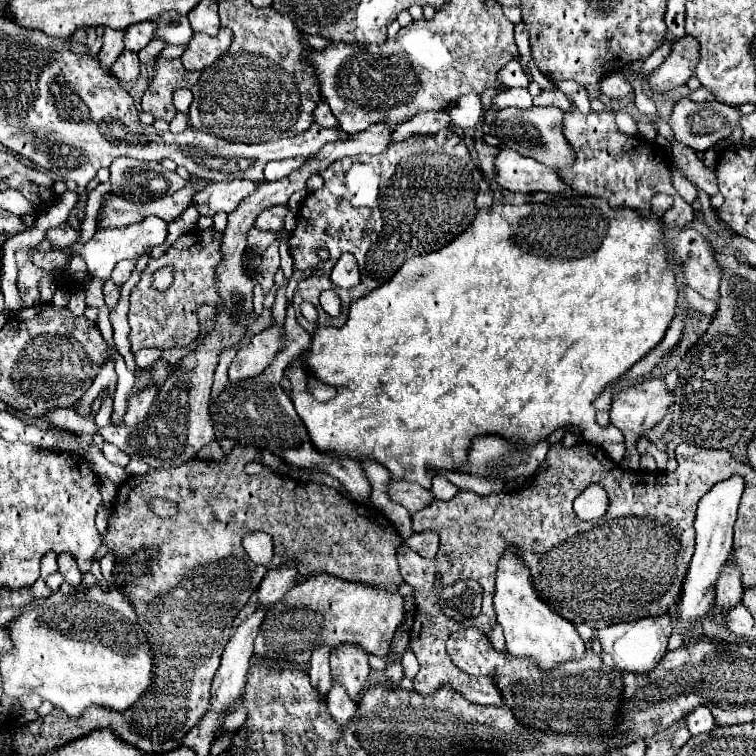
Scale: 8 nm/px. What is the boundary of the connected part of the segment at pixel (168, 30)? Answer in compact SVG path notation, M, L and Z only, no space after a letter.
M164 12L158 20L158 32L156 38L162 38L166 44L188 44L194 36L192 26L186 16L180 16L178 12Z

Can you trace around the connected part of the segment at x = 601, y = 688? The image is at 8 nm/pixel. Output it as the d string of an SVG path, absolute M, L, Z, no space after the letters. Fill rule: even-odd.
M476 628L454 632L448 638L446 648L452 662L466 674L494 676L504 704L508 704L516 718L526 726L582 736L586 734L586 738L608 734L614 726L614 716L618 710L616 700L622 698L622 672L618 668L606 668L600 656L592 652L592 648L586 650L586 658L564 662L548 672L542 672L528 658L514 658L510 654L496 652L490 640Z

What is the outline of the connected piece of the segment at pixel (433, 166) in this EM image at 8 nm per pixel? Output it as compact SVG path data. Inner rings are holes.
M446 128L440 130L438 134L432 134L432 136L416 136L416 138L410 138L406 142L392 142L382 154L376 154L376 156L348 156L348 158L336 160L330 168L326 168L322 172L322 178L324 178L324 186L320 190L316 190L316 192L310 192L304 198L302 208L298 212L298 226L290 236L290 252L292 252L296 268L300 272L304 272L310 266L318 266L320 268L320 276L304 276L298 282L298 288L296 288L294 300L292 300L298 324L304 330L308 330L310 334L314 332L316 326L322 326L322 324L324 326L342 326L346 322L346 318L348 318L348 306L350 306L352 300L358 300L358 298L366 296L368 292L372 292L374 288L378 288L384 282L388 282L408 258L440 250L440 246L438 246L438 230L428 228L428 224L432 224L436 220L438 222L452 220L452 230L462 232L474 222L476 214L482 208L492 206L492 188L484 180L480 168L474 164L464 138L458 136L456 132L446 130ZM318 248L326 248L330 258L322 260L316 254ZM344 252L354 254L356 260L358 260L360 276L362 276L358 288L344 290L344 288L338 288L330 280L330 272L332 272L334 264L338 262L338 258ZM322 290L338 292L338 296L342 300L342 312L336 318L328 316L322 310L322 306L318 302L318 296L320 296ZM304 300L308 300L308 302L312 302L316 306L316 310L318 310L318 320L316 322L308 322L302 316L300 304Z

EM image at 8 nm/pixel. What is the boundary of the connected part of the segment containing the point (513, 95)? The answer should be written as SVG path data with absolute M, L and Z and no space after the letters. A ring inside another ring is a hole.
M510 88L510 90L504 90L504 94L500 94L500 98L494 98L492 104L490 104L490 110L484 112L490 114L494 112L494 106L500 108L506 108L506 106L516 106L516 108L530 108L532 106L532 100L528 98L528 90L526 88Z

